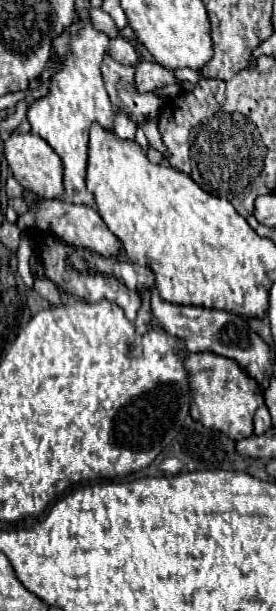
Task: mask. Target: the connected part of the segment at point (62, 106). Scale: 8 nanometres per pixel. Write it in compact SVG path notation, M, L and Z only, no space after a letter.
M75 21L53 41L53 57L63 63L63 69L51 77L51 93L45 99L35 101L27 119L31 123L31 133L43 137L63 161L63 199L79 205L93 205L93 195L85 189L85 171L87 171L87 143L89 129L93 123L99 123L103 129L113 131L113 107L101 79L101 61L107 53L109 37L91 23Z

